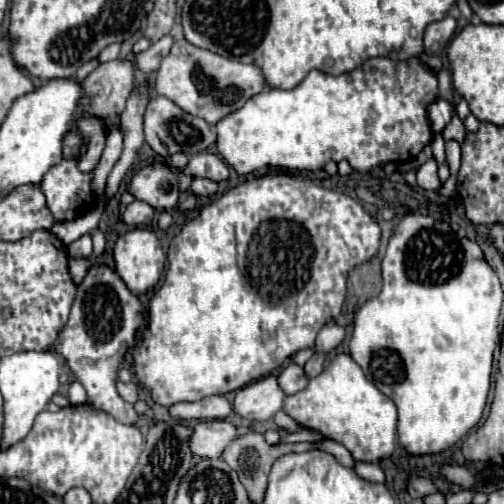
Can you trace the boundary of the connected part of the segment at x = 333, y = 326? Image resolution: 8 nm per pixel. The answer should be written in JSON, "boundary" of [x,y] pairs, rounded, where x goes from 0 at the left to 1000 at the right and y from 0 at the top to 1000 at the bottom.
{"boundary":[[[655,641],[655,645],[639,649],[627,669],[627,696],[651,700],[651,696],[667,692],[683,677],[683,665],[687,665],[687,653],[671,641]]]}

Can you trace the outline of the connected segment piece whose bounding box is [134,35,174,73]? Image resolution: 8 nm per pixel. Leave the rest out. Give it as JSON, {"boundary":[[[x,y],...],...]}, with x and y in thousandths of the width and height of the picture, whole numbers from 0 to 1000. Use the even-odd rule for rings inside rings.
{"boundary":[[[329,69],[329,73],[321,73],[313,85],[302,85],[290,101],[274,105],[274,109],[270,109],[270,121],[266,121],[270,133],[274,133],[278,141],[286,141],[286,145],[310,141],[310,137],[317,133],[321,117],[325,117],[325,105],[337,101],[341,81],[345,81],[345,77],[341,77],[337,69]]]}

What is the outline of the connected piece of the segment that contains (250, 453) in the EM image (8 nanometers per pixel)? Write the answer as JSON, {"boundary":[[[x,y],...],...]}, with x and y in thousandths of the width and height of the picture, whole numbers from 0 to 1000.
{"boundary":[[[492,855],[488,863],[472,863],[472,871],[448,887],[440,911],[472,938],[496,990],[504,998],[520,998],[528,950],[544,915],[587,891],[591,883],[532,883],[520,859]]]}

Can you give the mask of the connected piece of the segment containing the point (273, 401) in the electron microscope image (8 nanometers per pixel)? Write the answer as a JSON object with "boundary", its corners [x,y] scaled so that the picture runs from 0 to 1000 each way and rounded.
{"boundary":[[[532,744],[468,776],[464,815],[496,835],[532,835],[560,812],[567,780],[552,768],[552,748]]]}

